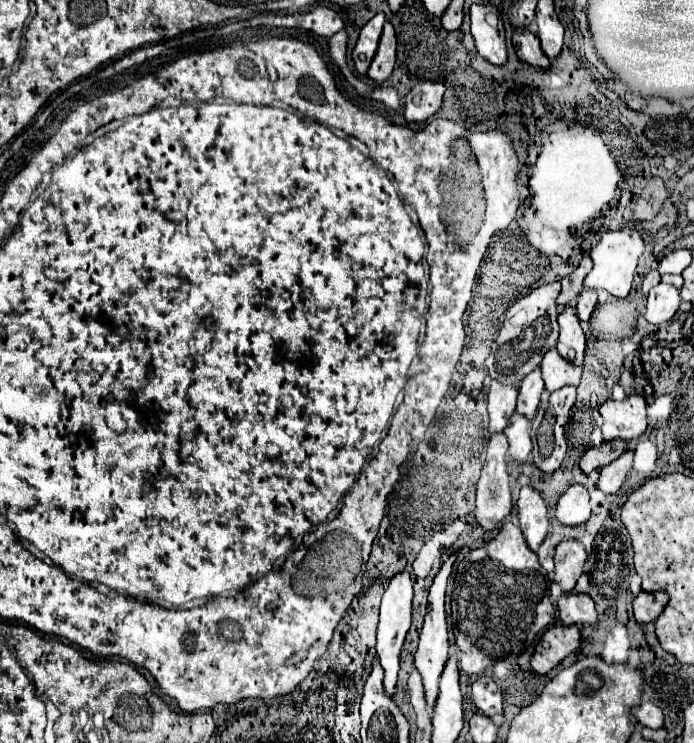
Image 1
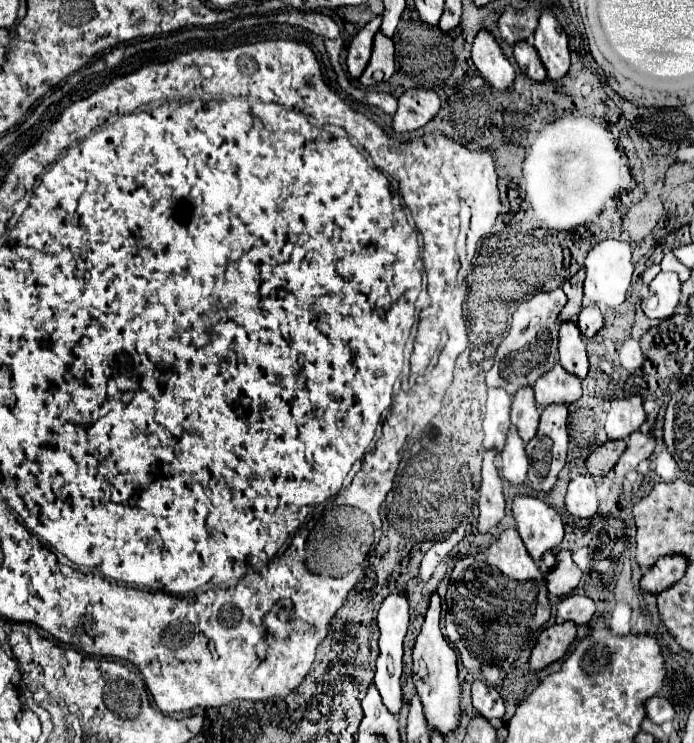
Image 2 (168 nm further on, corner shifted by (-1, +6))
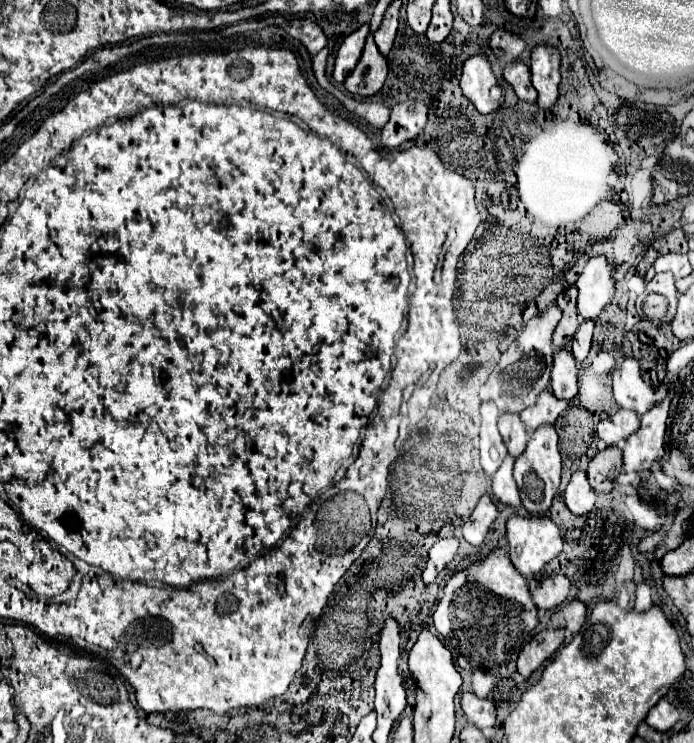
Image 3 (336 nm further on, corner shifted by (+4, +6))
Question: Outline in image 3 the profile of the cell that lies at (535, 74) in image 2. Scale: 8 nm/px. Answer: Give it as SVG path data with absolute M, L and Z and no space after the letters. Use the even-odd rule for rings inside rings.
M515 60L515 62L507 64L505 70L503 70L503 76L513 86L515 94L521 100L527 100L527 102L535 102L537 100L537 90L531 84L531 70L529 70L529 66L525 62Z

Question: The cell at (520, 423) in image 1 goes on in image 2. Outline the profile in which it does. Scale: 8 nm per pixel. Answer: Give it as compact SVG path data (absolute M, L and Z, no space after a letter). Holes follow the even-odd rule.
M510 428L506 448L500 456L500 472L502 478L508 480L514 486L522 486L526 482L526 470L528 470L528 458L524 456L524 442L520 436L516 436L516 428Z

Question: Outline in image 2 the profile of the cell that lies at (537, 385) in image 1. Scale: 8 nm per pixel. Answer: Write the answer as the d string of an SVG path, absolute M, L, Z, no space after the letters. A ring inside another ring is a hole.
M520 388L512 400L512 412L510 412L510 422L512 426L518 428L518 434L524 442L530 442L536 436L538 428L538 408L532 400L532 388Z

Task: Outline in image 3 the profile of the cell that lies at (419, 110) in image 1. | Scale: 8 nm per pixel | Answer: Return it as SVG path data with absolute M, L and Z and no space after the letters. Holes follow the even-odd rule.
M407 100L395 104L391 118L381 130L381 142L387 148L399 148L403 142L417 138L427 124L427 104L417 100Z

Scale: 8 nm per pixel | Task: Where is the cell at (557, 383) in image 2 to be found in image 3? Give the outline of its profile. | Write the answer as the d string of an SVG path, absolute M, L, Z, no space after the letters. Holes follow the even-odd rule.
M545 388L539 394L539 400L531 408L525 408L521 412L521 420L527 426L527 430L535 430L539 424L553 424L557 416L569 406L567 400L559 400L551 388Z

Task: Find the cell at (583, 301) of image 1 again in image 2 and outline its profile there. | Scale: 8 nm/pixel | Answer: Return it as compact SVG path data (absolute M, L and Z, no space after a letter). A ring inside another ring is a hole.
M588 304L580 316L578 316L578 328L584 338L596 336L596 332L602 328L602 312L596 308L596 304Z

